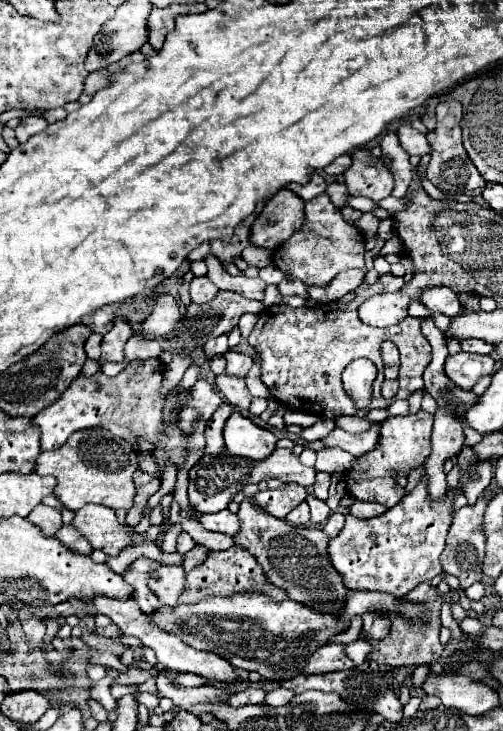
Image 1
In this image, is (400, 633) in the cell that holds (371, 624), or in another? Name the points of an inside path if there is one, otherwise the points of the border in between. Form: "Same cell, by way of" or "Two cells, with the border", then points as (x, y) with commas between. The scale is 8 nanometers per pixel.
Two cells, with the border (369, 641), (384, 640), (388, 636), (388, 633), (390, 633), (391, 621)

